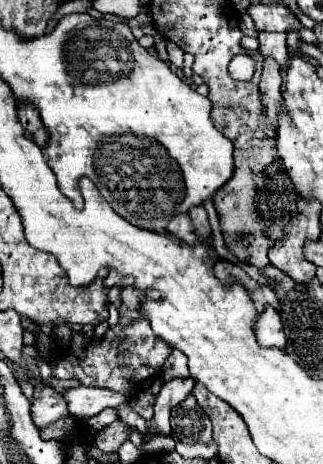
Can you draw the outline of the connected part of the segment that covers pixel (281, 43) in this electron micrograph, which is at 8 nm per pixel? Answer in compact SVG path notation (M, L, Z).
M259 32L259 52L263 56L271 56L275 58L281 66L287 64L289 54L287 54L287 46L285 46L285 34L277 34L277 32Z

